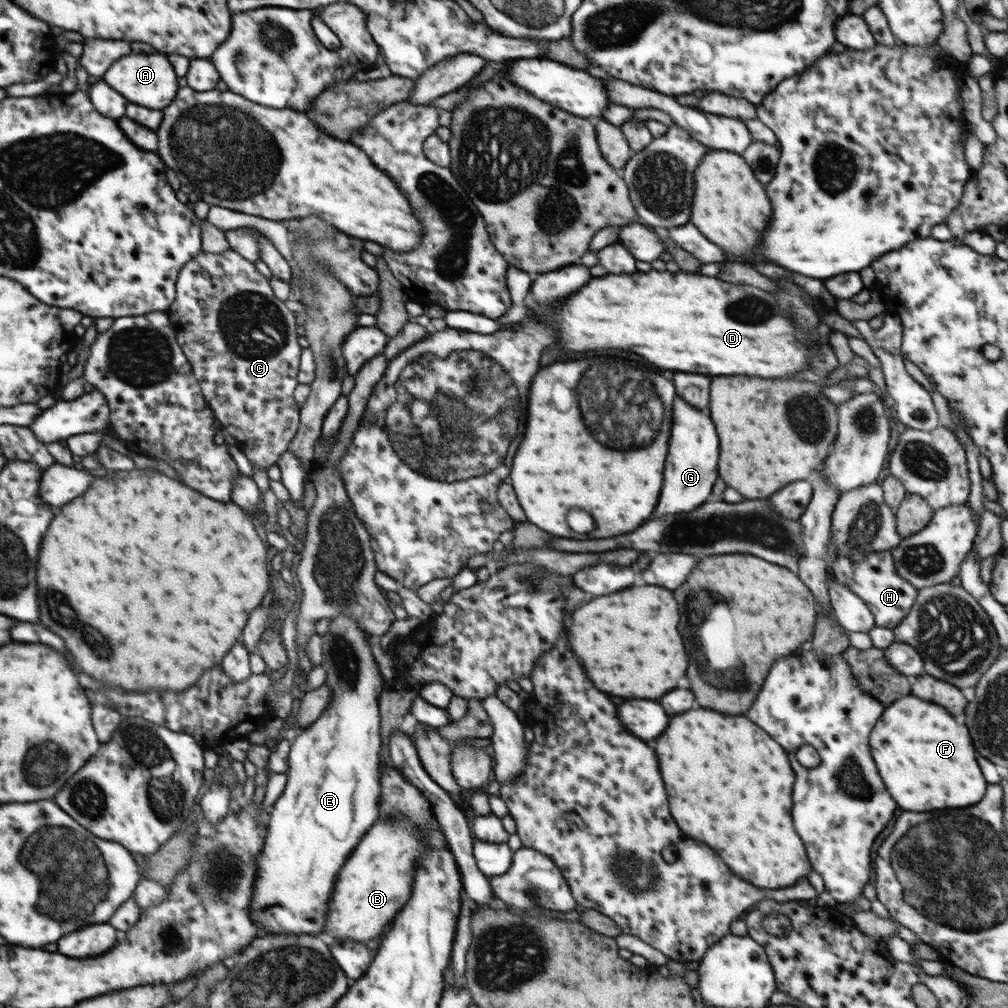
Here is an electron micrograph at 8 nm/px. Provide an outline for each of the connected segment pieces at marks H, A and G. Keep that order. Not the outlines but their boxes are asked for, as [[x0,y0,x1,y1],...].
[[831,550,918,629],[104,52,178,110],[652,398,718,518]]

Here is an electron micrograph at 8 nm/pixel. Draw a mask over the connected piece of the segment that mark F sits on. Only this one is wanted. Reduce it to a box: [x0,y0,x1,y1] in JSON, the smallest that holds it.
[869,694,989,810]

